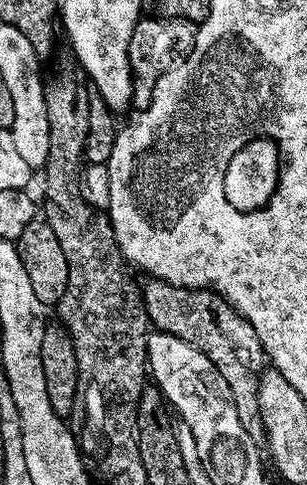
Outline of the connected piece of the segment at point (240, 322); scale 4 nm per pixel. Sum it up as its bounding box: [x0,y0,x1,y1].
[143,279,267,441]

